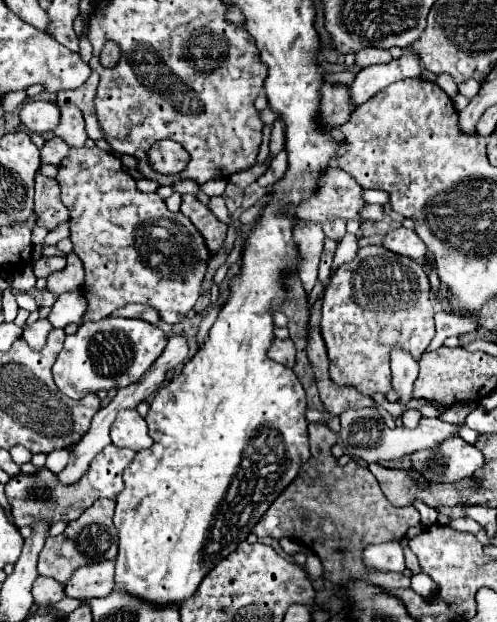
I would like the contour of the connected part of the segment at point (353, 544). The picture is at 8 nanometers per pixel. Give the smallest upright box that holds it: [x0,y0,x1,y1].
[255,423,419,589]

